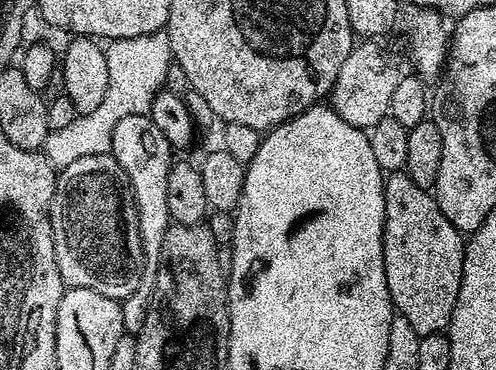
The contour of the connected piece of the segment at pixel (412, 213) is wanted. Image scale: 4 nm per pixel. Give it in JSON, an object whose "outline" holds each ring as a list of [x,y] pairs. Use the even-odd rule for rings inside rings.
{"outline":[[[404,171],[390,172],[385,177],[385,274],[387,291],[393,300],[394,310],[415,327],[419,336],[448,330],[451,311],[455,311],[455,299],[459,299],[459,287],[463,283],[463,259],[466,238],[443,215],[436,196],[430,190],[419,187]]]}

